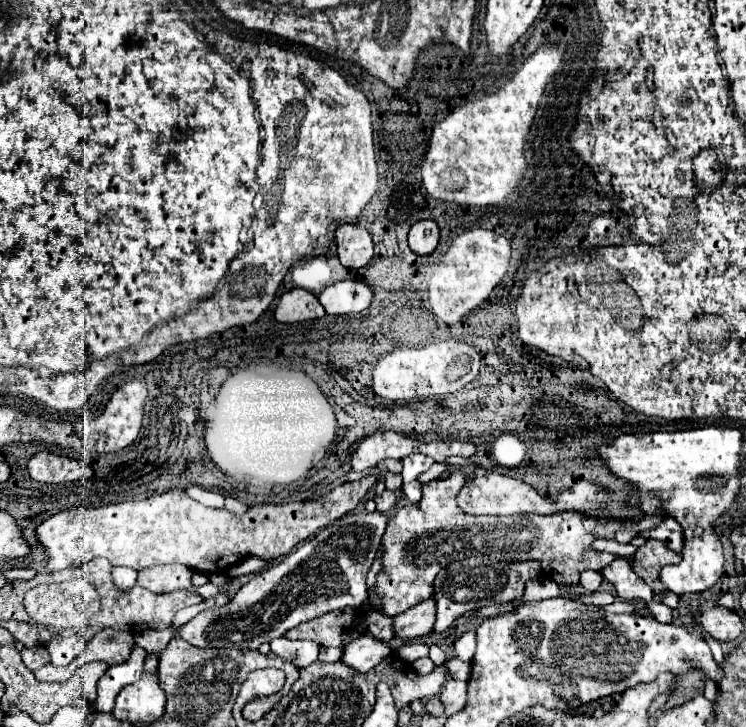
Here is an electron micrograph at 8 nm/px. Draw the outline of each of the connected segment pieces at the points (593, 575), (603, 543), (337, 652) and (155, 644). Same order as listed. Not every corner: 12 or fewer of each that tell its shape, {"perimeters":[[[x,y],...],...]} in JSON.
{"perimeters":[[[582,572],[580,584],[594,592],[602,582],[600,572]],[[594,540],[594,550],[612,552],[618,556],[634,554],[634,544],[620,544],[616,540]],[[320,648],[318,660],[340,662],[344,648]],[[168,630],[136,634],[136,644],[148,654],[160,656],[174,636]]]}

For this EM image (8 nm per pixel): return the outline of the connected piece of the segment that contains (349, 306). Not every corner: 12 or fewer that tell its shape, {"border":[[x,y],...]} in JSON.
{"border":[[336,282],[318,296],[326,314],[362,312],[372,290]]}

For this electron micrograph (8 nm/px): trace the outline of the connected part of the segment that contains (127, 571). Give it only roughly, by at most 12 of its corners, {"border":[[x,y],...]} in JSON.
{"border":[[114,568],[114,578],[118,588],[136,584],[136,570]]}

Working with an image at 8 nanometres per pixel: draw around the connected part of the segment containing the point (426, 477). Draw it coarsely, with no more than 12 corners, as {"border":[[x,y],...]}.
{"border":[[434,463],[420,474],[418,480],[426,483],[439,478],[449,469],[445,463]]}

